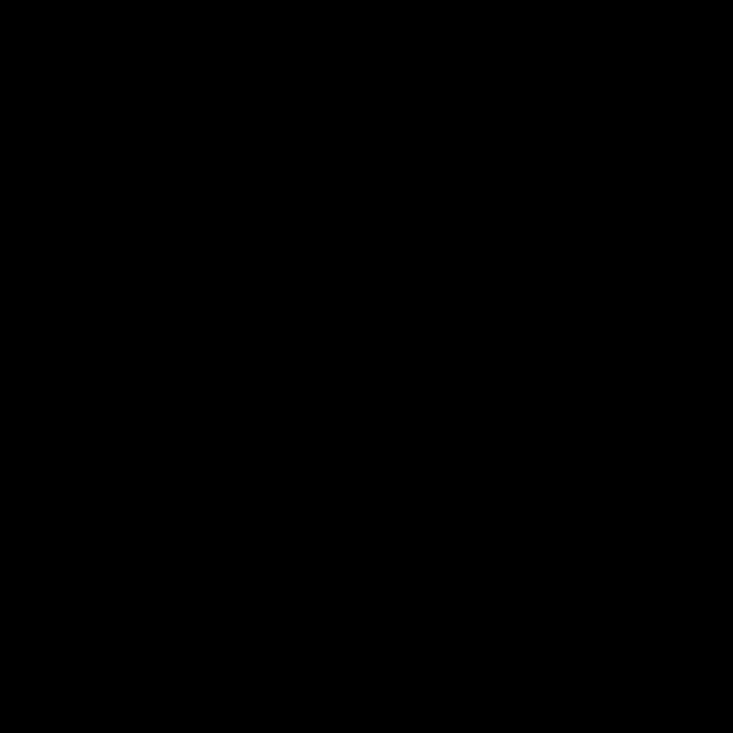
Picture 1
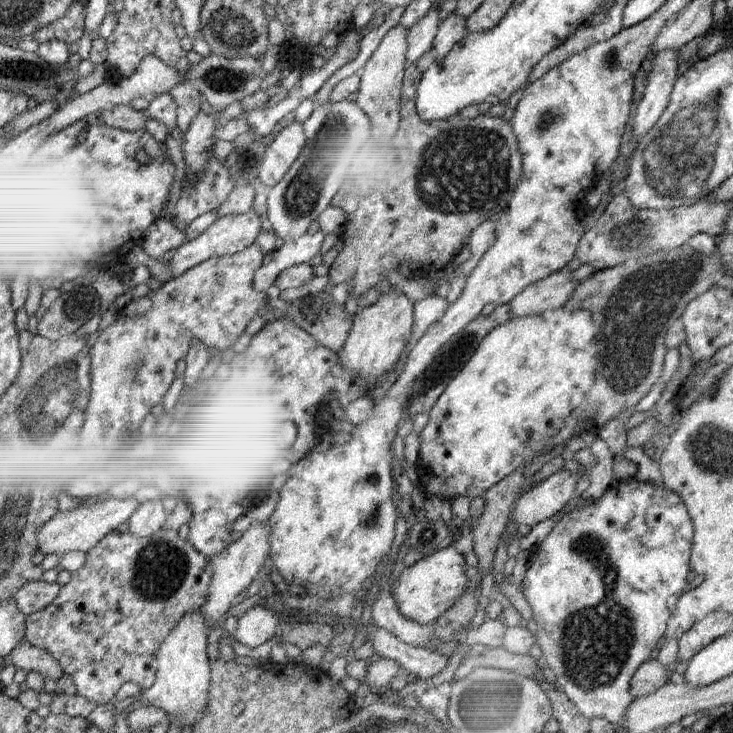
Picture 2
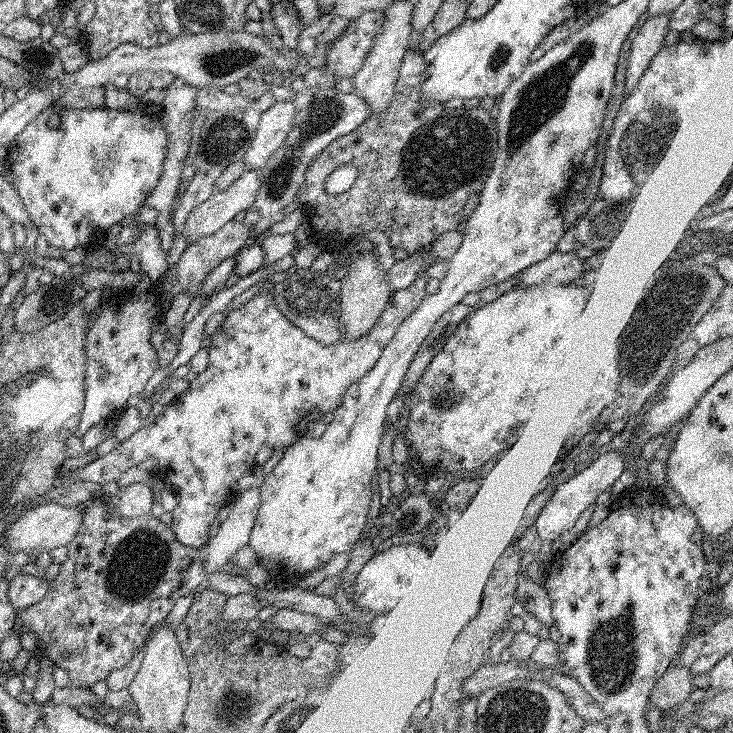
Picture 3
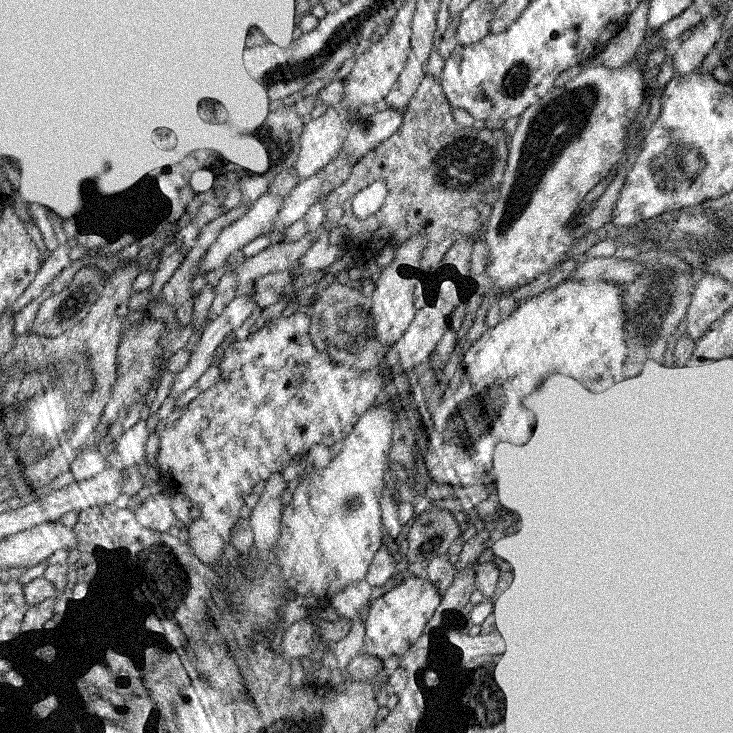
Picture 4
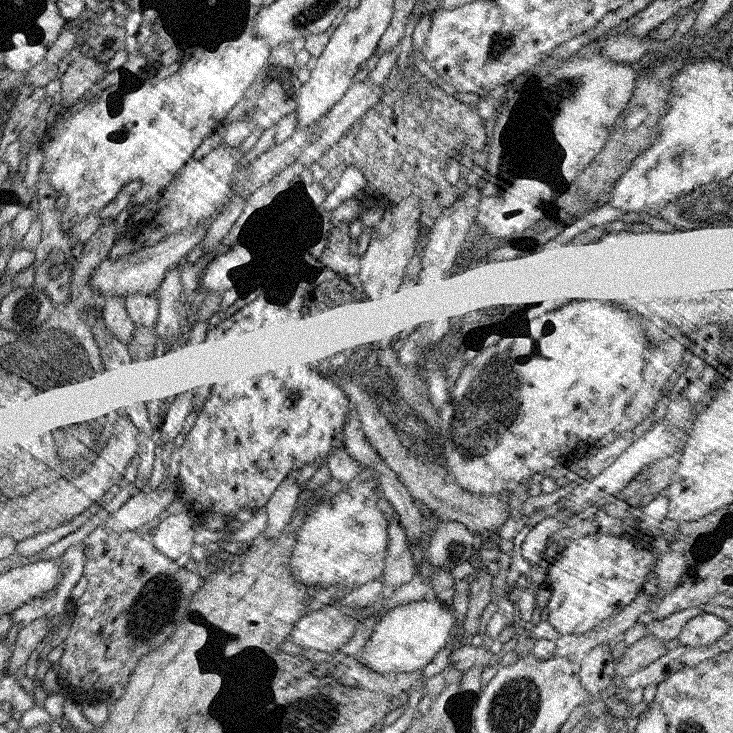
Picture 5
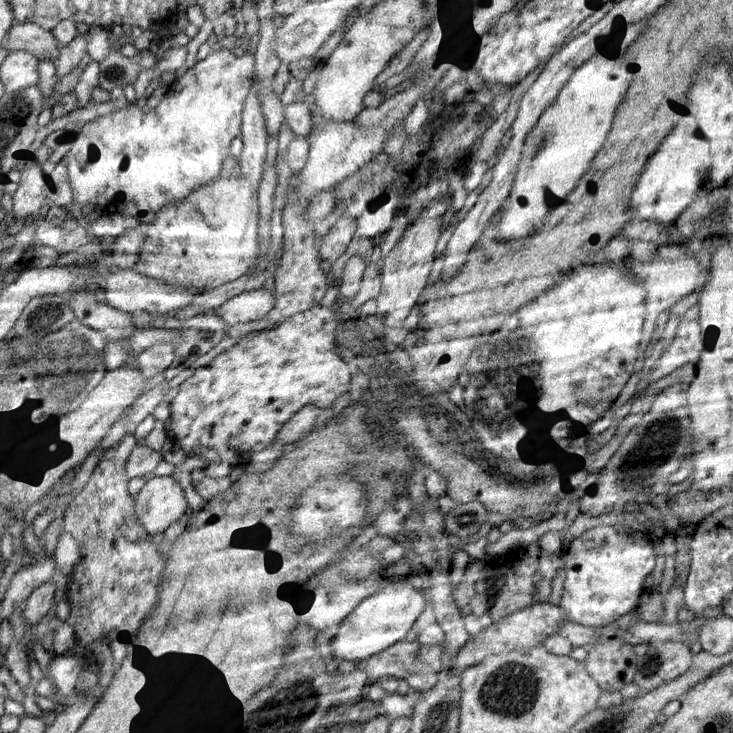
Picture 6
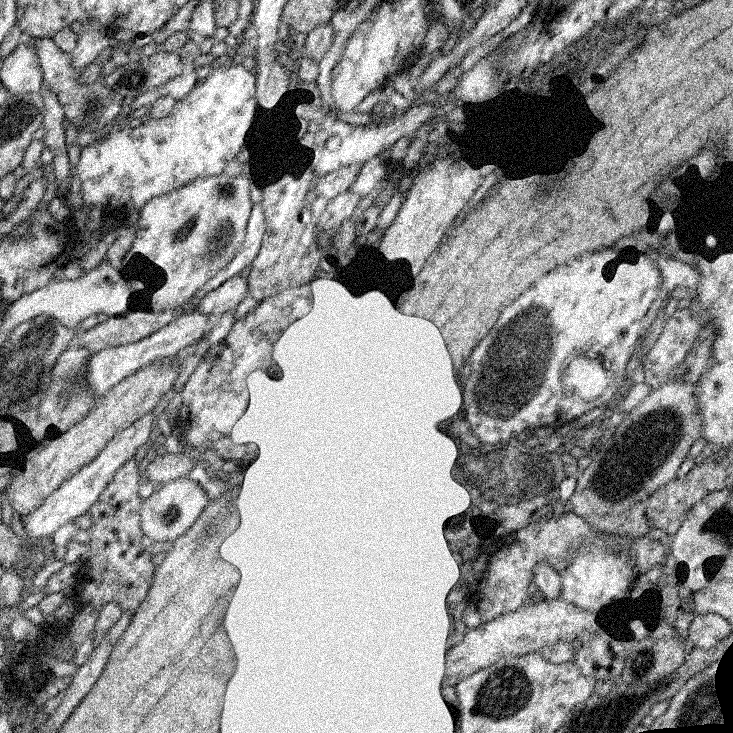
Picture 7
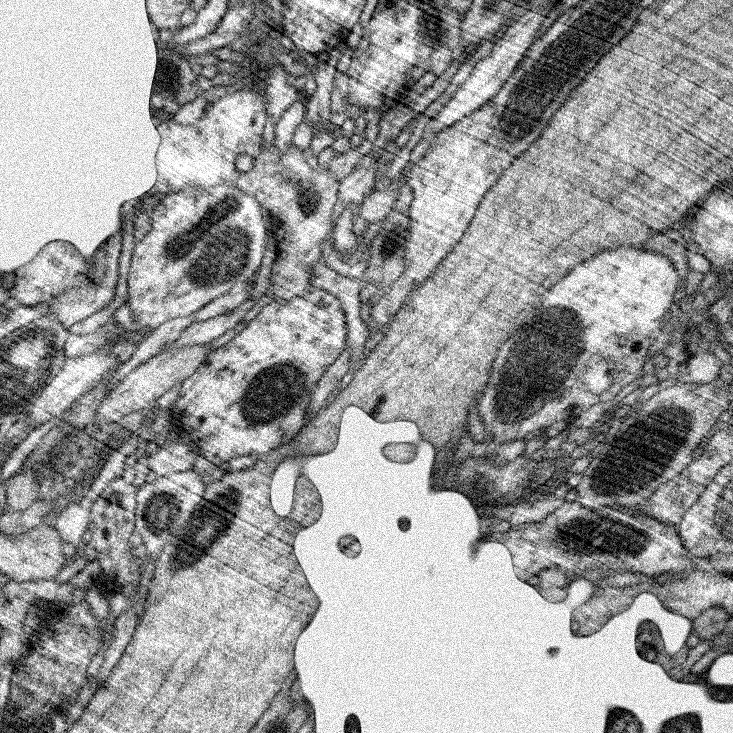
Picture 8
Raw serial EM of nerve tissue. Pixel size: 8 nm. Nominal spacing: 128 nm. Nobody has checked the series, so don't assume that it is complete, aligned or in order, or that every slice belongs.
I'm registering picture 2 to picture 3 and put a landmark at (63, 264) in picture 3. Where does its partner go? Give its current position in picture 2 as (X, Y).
(79, 274)

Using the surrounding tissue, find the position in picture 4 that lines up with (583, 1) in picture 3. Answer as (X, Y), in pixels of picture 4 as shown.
(603, 31)

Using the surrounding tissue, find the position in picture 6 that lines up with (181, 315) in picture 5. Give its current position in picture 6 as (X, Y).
(205, 334)

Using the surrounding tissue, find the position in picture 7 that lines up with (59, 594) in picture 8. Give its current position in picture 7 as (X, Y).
(52, 595)

